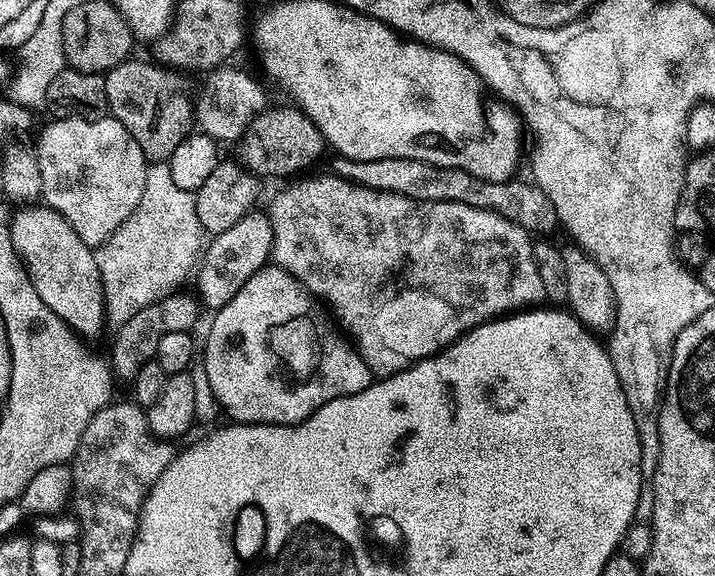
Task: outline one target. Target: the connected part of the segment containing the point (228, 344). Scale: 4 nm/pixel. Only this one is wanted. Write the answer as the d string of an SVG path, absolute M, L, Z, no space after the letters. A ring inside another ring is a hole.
M275 266L259 268L250 278L250 282L246 282L246 286L242 286L242 290L238 290L238 294L234 294L234 298L230 298L230 302L226 302L226 306L219 308L213 316L216 317L213 318L212 325L208 328L208 341L202 344L202 360L204 356L202 367L209 378L214 398L220 404L223 415L229 416L227 418L229 421L238 424L300 424L311 412L317 412L326 402L330 402L334 398L358 394L374 382L372 369L360 357L355 347L345 339L341 329L330 319L329 313L317 303L312 293L299 284L286 270Z

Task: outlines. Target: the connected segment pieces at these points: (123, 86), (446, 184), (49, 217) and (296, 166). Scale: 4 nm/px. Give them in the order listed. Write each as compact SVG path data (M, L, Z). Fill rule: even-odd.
M136 59L123 60L104 76L108 111L130 130L134 142L142 146L149 161L164 162L174 154L178 142L193 131L194 96L188 93L185 77L177 69Z
M336 158L331 171L351 184L360 184L370 190L403 196L405 201L429 204L430 202L458 202L478 210L496 212L502 218L522 226L529 234L544 234L550 220L547 195L527 179L513 178L490 182L450 166L434 166L414 158L378 158L377 160L346 160Z
M34 206L21 212L24 213L11 223L10 231L16 253L24 263L24 269L28 271L34 290L38 290L38 298L42 298L42 302L46 302L46 306L50 306L50 310L54 310L54 314L58 314L64 325L72 329L78 337L98 335L103 328L106 328L106 313L104 283L98 270L96 252L86 242L82 242L78 234L74 234L74 226L70 226L70 222L66 222L66 218L62 218L62 214L58 214L53 208Z
M272 106L260 113L244 133L242 145L244 149L241 150L239 159L249 172L261 178L292 176L295 172L304 172L326 152L324 136L318 126L314 126L314 122L310 122L306 113L295 106Z

